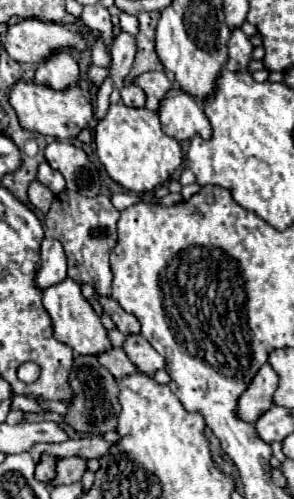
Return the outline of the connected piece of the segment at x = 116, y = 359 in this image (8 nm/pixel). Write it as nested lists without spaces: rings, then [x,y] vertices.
[[[112,348],[108,352],[100,352],[96,358],[102,366],[106,366],[112,372],[114,378],[126,376],[128,372],[136,372],[136,366],[128,360],[128,356],[124,354],[122,348]]]

